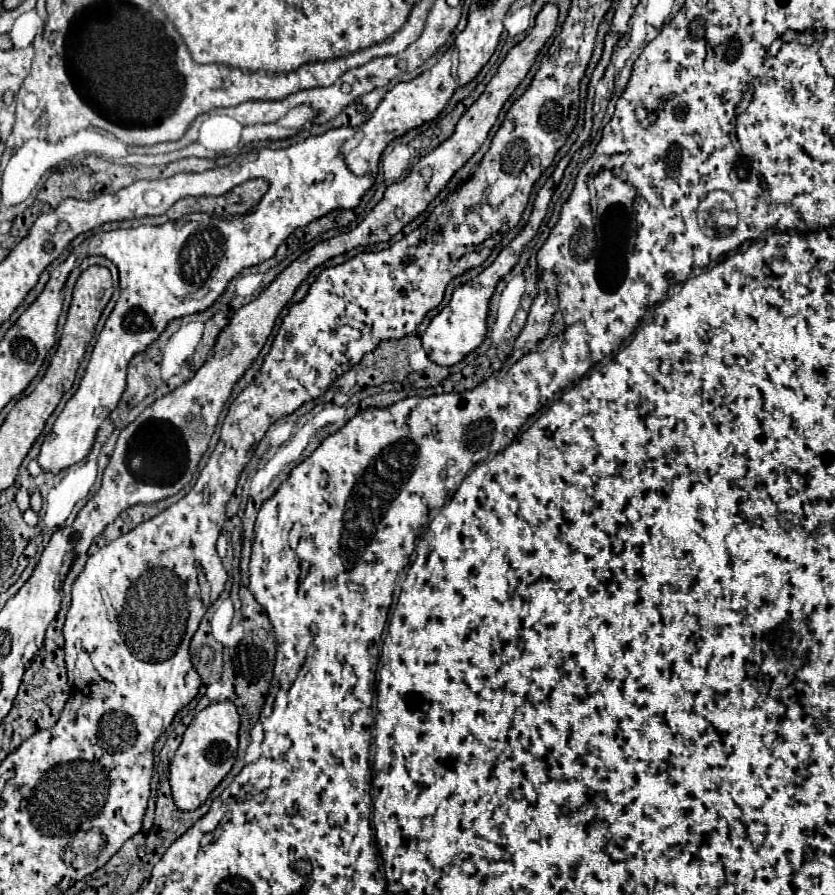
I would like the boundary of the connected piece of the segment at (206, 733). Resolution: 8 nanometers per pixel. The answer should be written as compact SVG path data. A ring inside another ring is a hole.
M213 702L201 710L183 734L183 742L177 748L171 760L171 794L179 810L199 808L211 790L227 776L235 762L237 752L237 732L239 732L239 714L231 702Z

